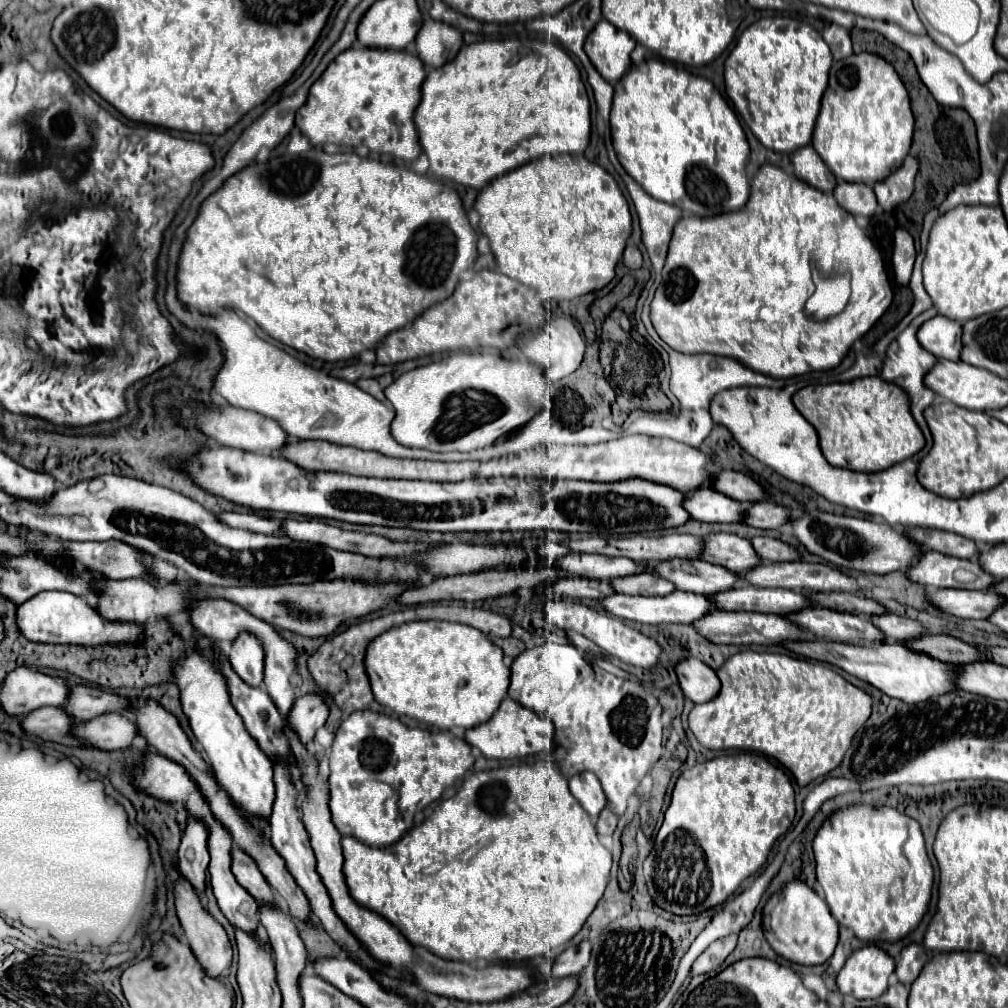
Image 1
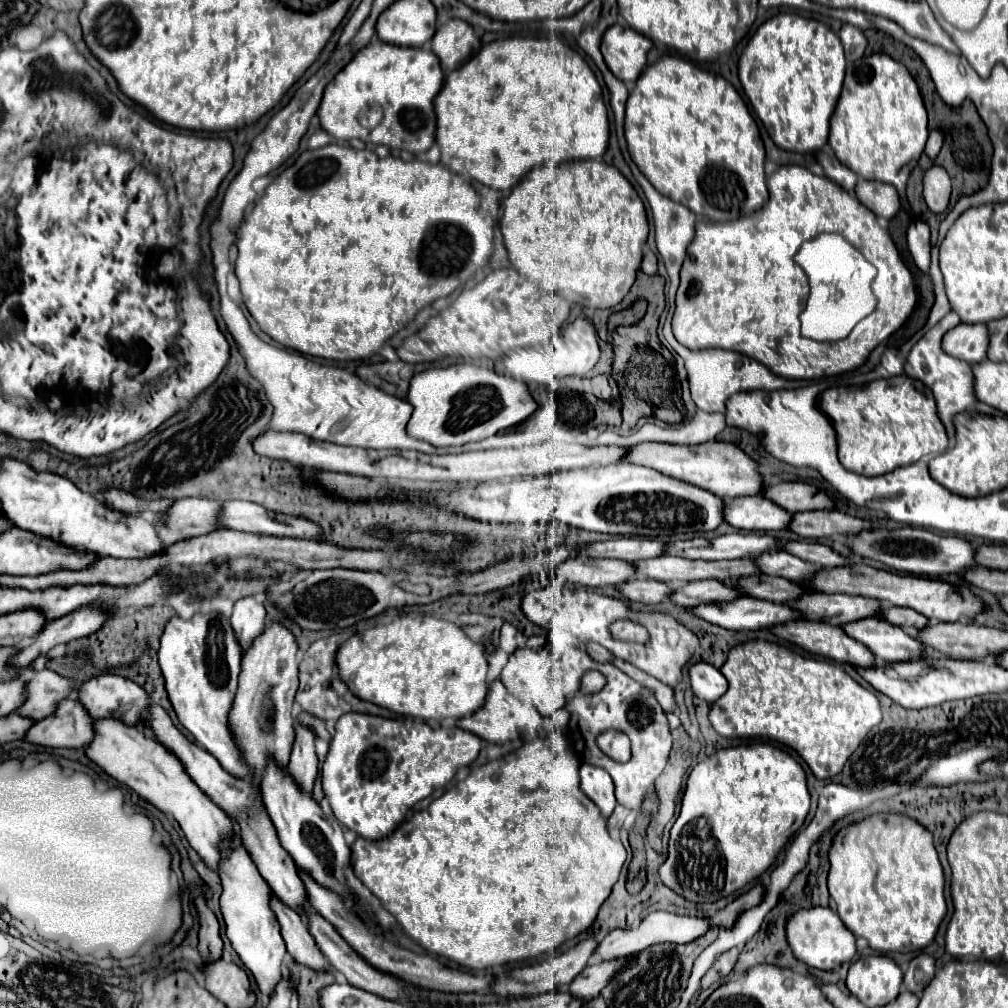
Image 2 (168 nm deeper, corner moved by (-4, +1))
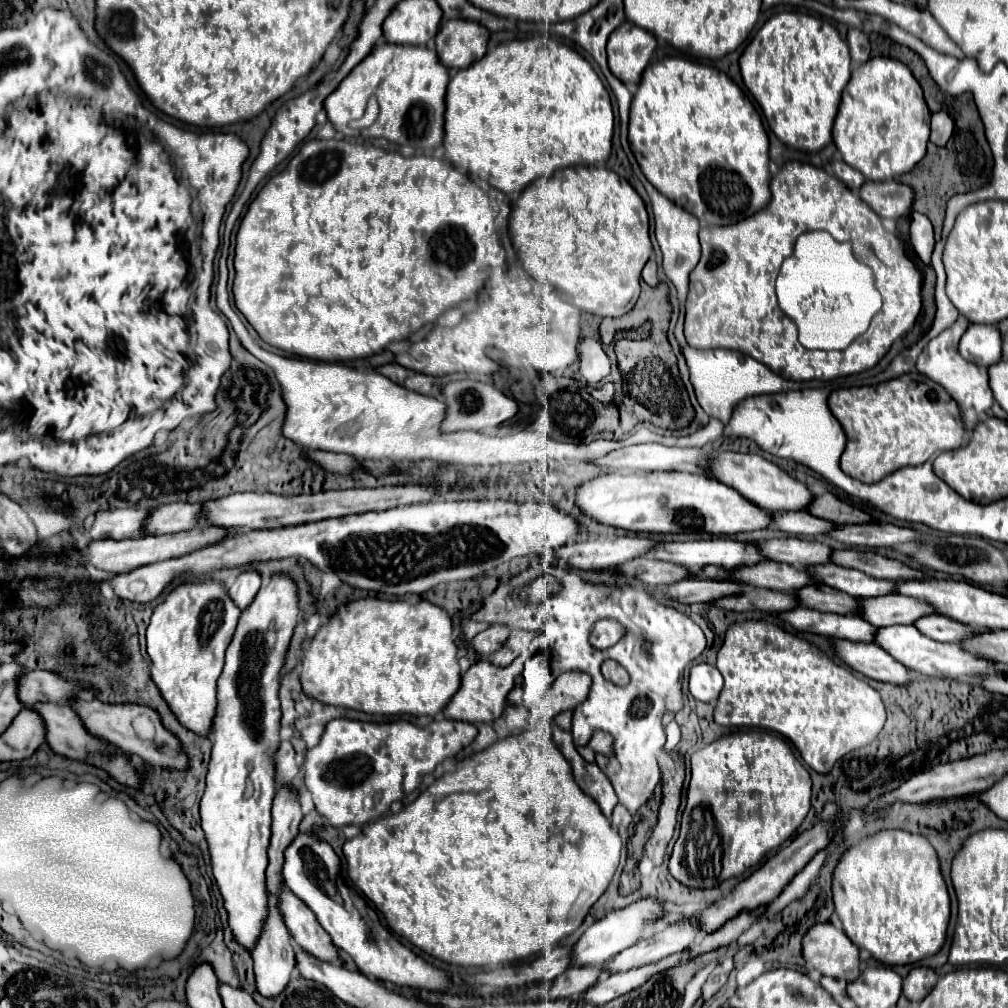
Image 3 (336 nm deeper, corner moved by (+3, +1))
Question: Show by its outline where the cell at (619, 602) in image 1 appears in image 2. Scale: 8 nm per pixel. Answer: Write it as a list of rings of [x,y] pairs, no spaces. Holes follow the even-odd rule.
[[[741,596],[733,604],[699,604],[689,608],[689,612],[727,630],[759,630],[801,618],[787,604],[773,604],[749,596]]]

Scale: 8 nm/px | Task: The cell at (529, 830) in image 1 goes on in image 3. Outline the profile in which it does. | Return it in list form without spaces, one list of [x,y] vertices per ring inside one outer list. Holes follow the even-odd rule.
[[[528,728],[522,734],[508,736],[504,740],[494,742],[482,752],[476,752],[472,756],[466,756],[456,764],[456,770],[450,774],[440,776],[430,788],[422,790],[418,798],[402,808],[402,812],[392,814],[388,818],[380,818],[368,826],[362,828],[362,832],[346,840],[344,848],[346,858],[346,874],[352,880],[353,887],[357,888],[367,901],[376,910],[382,912],[384,920],[388,922],[390,930],[398,936],[406,938],[410,944],[418,946],[426,954],[444,960],[448,964],[456,966],[494,966],[494,964],[506,964],[514,960],[528,958],[532,954],[538,954],[554,944],[558,944],[562,938],[570,936],[584,920],[592,904],[604,894],[608,888],[620,860],[622,852],[622,840],[616,828],[612,828],[610,820],[602,816],[602,810],[590,796],[580,792],[578,784],[574,784],[570,764],[558,750],[558,746],[552,740],[552,728],[546,730],[534,730]]]

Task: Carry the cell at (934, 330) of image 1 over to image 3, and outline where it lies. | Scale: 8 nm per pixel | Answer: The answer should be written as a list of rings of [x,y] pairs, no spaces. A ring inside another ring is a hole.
[[[970,324],[960,340],[960,354],[978,366],[996,364],[1002,358],[1002,334],[998,326]]]

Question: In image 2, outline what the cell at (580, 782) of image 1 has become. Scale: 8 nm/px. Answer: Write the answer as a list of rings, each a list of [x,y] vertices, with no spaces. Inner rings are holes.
[[[581,764],[579,776],[581,776],[583,794],[599,808],[603,818],[609,818],[617,804],[615,794],[613,794],[611,776],[603,768],[591,766],[591,764]]]

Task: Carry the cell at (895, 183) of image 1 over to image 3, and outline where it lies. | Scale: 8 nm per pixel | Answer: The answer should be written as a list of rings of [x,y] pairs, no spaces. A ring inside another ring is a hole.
[[[940,110],[936,114],[932,114],[932,134],[930,134],[930,142],[934,142],[936,146],[946,146],[946,142],[950,140],[954,132],[954,120],[948,112]]]

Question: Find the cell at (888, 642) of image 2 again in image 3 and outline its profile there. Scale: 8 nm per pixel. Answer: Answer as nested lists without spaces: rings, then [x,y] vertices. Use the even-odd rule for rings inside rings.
[[[886,626],[878,630],[878,646],[884,648],[890,656],[894,656],[898,662],[908,666],[910,670],[934,678],[950,678],[950,680],[964,680],[964,678],[982,678],[994,668],[994,664],[978,654],[966,652],[964,648],[958,648],[958,644],[942,644],[936,640],[930,640],[918,628],[914,626]]]

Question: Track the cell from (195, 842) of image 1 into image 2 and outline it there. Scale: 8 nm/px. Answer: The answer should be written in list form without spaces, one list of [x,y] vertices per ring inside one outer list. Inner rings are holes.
[[[197,896],[195,908],[199,914],[199,924],[201,924],[201,930],[199,930],[201,958],[203,958],[203,962],[217,960],[221,956],[221,950],[223,950],[223,940],[219,936],[219,922],[217,922],[213,910],[209,908],[205,896]]]

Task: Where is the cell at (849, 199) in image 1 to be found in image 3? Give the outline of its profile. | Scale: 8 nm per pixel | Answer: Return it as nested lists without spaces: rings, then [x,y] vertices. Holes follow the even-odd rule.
[[[894,180],[888,182],[866,182],[860,188],[860,198],[882,218],[898,220],[912,212],[914,190],[908,184],[900,184]]]

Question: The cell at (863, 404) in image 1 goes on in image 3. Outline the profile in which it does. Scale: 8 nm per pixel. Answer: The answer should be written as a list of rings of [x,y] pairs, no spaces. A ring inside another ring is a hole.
[[[908,372],[900,378],[876,384],[876,386],[860,386],[860,388],[846,388],[836,390],[830,396],[830,408],[834,416],[844,412],[850,420],[842,420],[846,424],[846,450],[842,454],[842,470],[862,482],[880,482],[884,476],[900,470],[904,466],[918,466],[930,460],[932,456],[944,450],[956,450],[962,446],[964,440],[964,422],[960,418],[960,408],[956,400],[940,386],[934,384],[928,376],[920,372]]]

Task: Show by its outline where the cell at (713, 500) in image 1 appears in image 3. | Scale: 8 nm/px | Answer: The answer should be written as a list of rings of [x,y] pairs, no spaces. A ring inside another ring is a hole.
[[[784,512],[784,514],[774,514],[772,528],[792,532],[798,536],[824,536],[826,532],[830,532],[830,528],[838,528],[838,526],[834,526],[830,520],[818,520],[816,516],[810,516],[810,512]]]

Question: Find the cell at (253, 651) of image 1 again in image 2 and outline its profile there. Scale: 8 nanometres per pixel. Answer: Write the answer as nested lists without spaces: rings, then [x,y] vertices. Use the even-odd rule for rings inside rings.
[[[241,598],[239,602],[235,602],[231,626],[245,654],[249,650],[249,644],[265,630],[265,606],[255,598]]]

